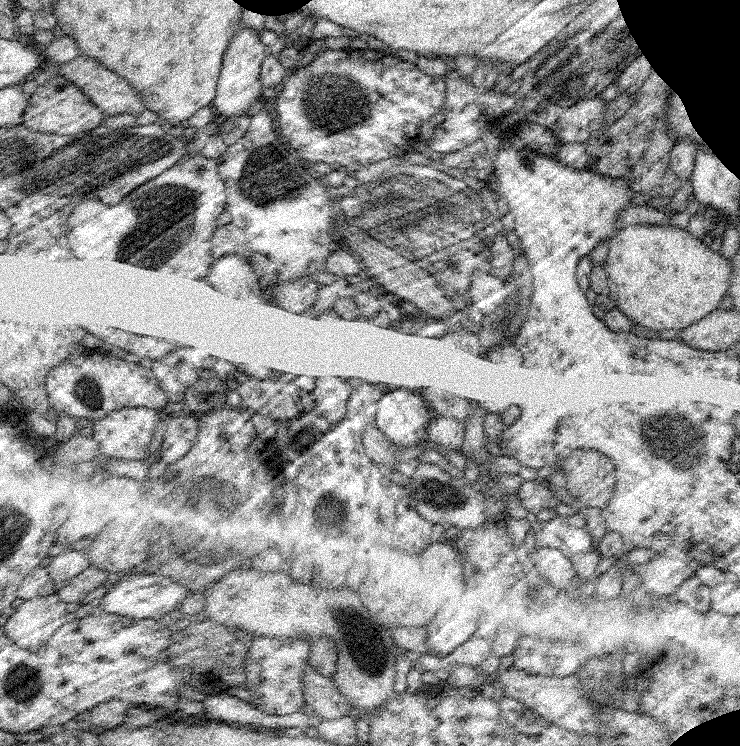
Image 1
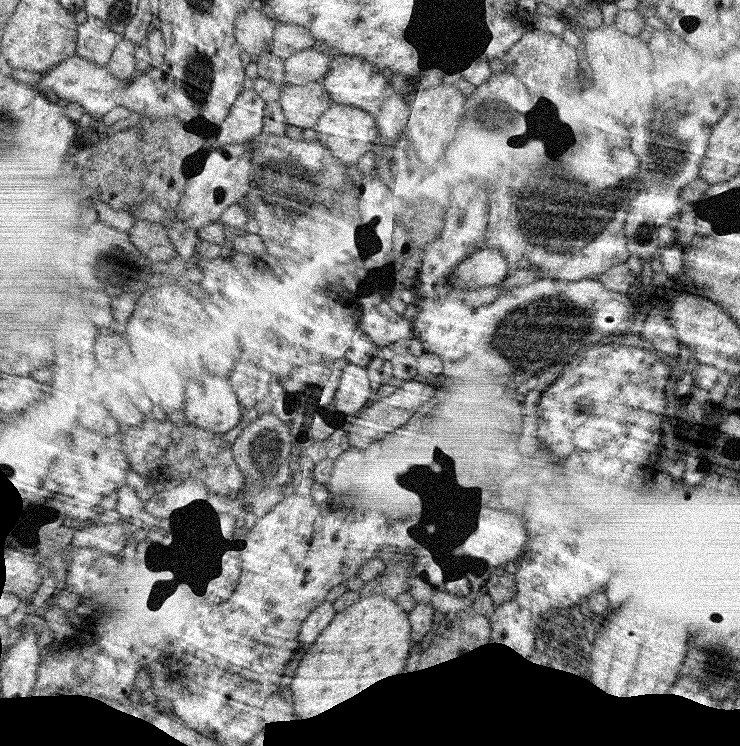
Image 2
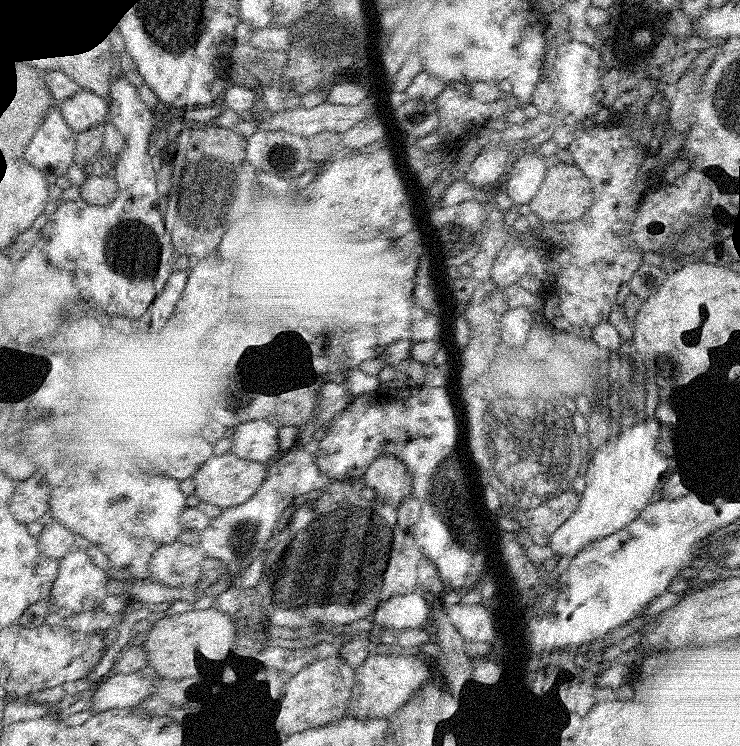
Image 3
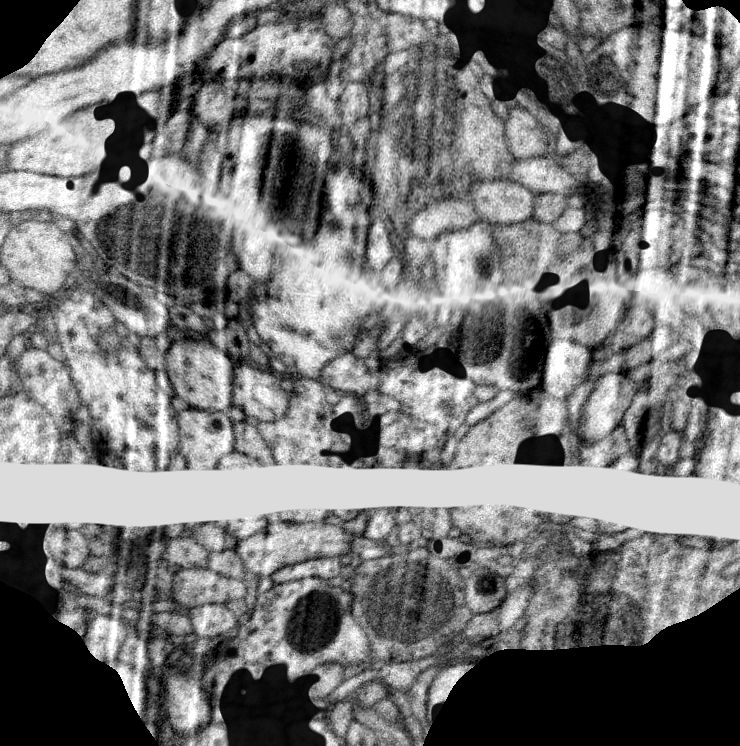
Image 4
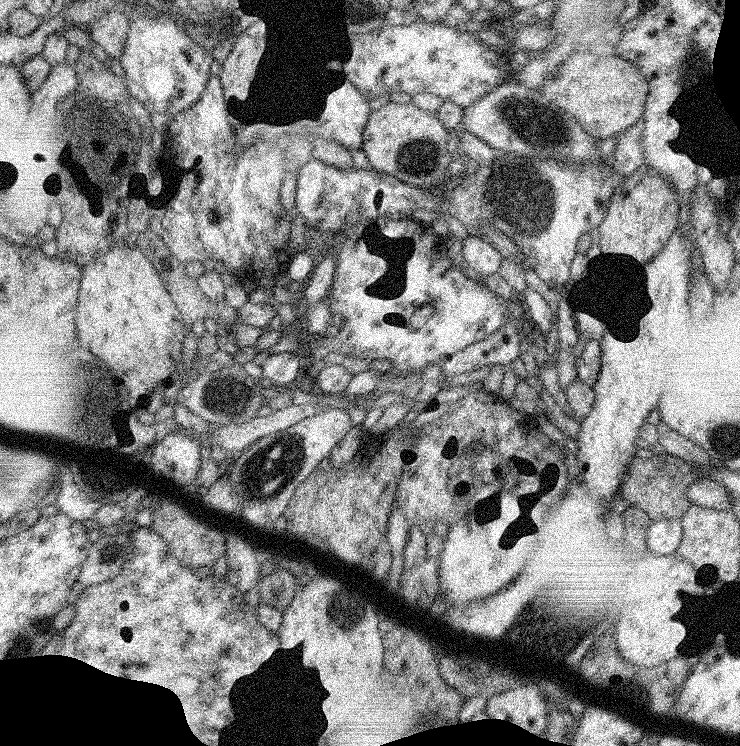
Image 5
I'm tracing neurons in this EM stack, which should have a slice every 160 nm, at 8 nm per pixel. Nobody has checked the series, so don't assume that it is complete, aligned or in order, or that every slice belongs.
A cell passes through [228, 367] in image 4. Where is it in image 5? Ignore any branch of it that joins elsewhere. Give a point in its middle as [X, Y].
[403, 141]

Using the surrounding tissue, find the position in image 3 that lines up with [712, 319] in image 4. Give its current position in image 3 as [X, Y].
[535, 115]

